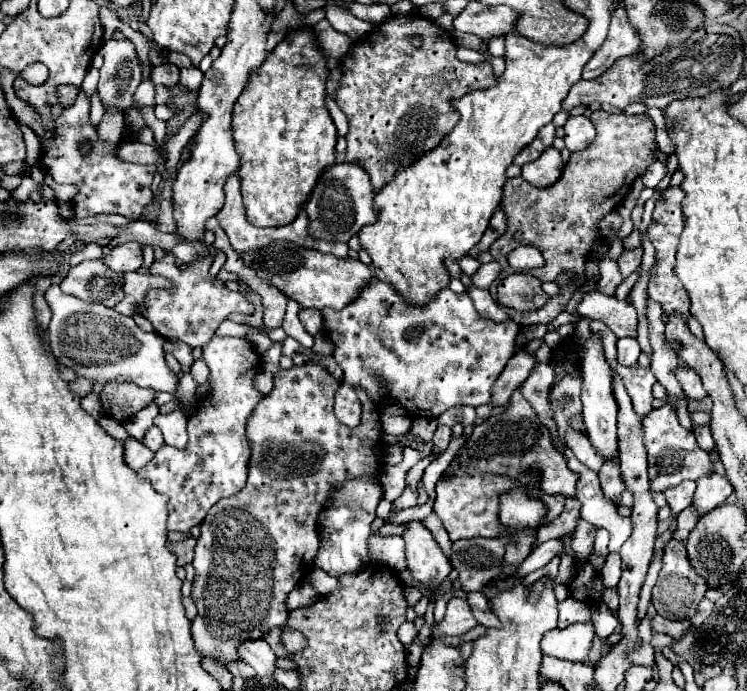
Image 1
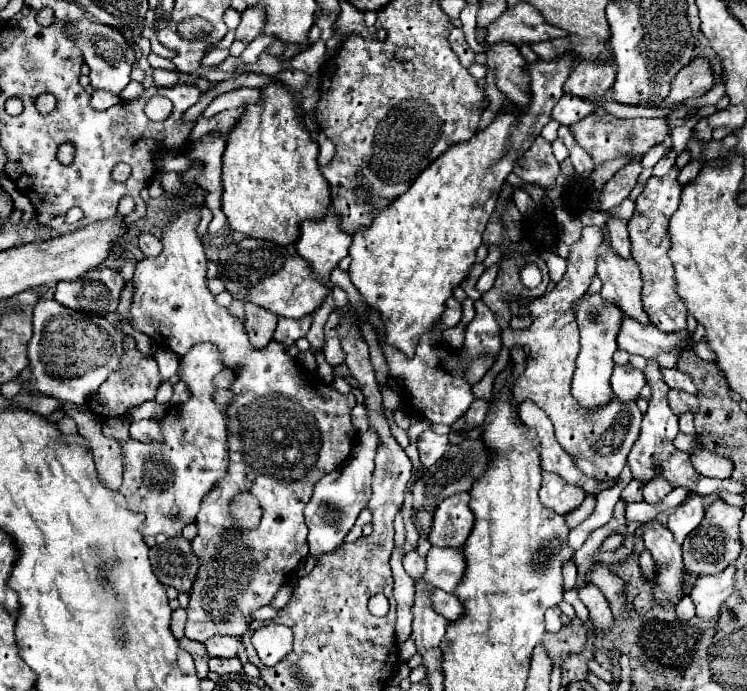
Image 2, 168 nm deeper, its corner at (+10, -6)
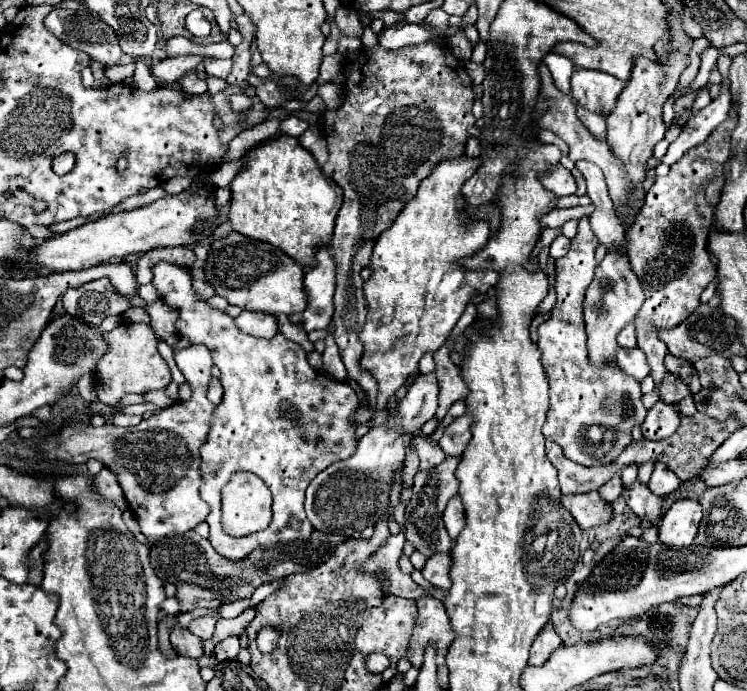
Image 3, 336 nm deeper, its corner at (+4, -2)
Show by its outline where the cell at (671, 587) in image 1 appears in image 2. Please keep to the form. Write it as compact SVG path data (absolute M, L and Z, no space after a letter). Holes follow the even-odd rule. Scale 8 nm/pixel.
M656 519L646 521L642 529L644 529L642 533L644 545L646 549L650 549L660 569L652 579L654 599L660 601L660 605L664 607L676 607L680 597L684 597L682 547L674 543L672 533L664 525L660 525Z

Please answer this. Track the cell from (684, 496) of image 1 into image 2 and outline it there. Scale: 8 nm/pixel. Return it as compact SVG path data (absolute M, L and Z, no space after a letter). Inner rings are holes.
M652 479L652 483L644 485L644 501L646 503L658 503L664 499L674 487L666 479Z

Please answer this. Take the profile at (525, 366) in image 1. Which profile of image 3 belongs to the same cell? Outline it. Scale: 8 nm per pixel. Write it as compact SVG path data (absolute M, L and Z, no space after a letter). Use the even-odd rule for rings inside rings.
M462 415L446 427L442 439L438 441L438 445L446 451L446 455L462 455L468 441L472 439L472 431L470 431L472 423L474 423L472 415Z

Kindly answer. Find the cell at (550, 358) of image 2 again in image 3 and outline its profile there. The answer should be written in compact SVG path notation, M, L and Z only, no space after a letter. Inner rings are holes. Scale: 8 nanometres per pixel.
M582 217L570 251L562 259L556 259L556 303L550 317L538 325L538 349L542 351L542 365L550 383L550 409L544 435L554 439L568 459L584 467L602 467L616 461L632 443L632 429L646 417L640 383L626 379L614 363L610 367L590 367L588 363L582 301L594 277L596 247L598 239L590 229L590 221Z

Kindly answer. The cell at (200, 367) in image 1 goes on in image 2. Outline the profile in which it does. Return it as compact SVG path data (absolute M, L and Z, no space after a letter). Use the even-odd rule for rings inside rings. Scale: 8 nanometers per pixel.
M178 381L178 383L174 385L174 395L172 395L172 405L180 405L180 403L188 401L188 397L190 397L190 391L188 391L186 383L184 383L184 381Z

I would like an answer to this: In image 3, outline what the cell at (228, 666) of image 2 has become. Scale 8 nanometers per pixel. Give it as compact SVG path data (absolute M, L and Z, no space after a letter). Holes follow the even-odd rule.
M228 637L228 639L220 641L220 643L214 647L214 659L216 659L218 663L222 663L222 661L232 661L232 659L238 657L238 653L240 653L240 641L238 641L238 637Z

